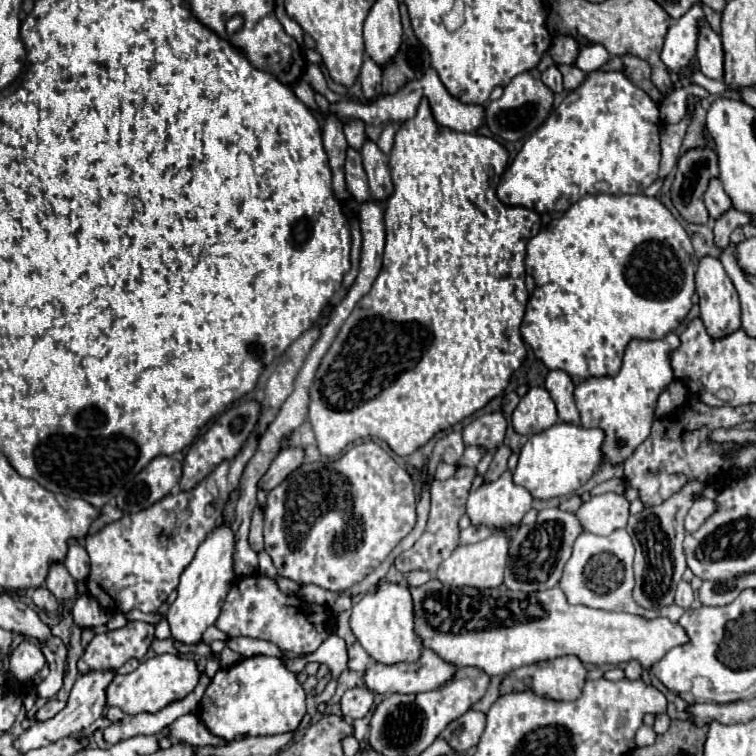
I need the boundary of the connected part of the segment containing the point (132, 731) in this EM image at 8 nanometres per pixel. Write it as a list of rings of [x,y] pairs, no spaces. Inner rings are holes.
[[[203,672],[195,690],[189,692],[183,700],[171,702],[167,704],[163,710],[155,712],[155,714],[133,714],[133,716],[125,716],[119,722],[111,724],[109,728],[105,728],[103,738],[109,746],[117,744],[119,740],[127,740],[133,736],[153,736],[159,734],[163,728],[167,728],[171,722],[175,722],[179,716],[193,712],[199,706],[199,700],[205,692],[205,686],[209,684],[209,676]]]

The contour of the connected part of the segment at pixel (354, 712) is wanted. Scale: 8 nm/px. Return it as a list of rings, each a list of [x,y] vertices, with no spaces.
[[[355,686],[345,690],[343,698],[341,698],[341,710],[343,716],[349,720],[355,718],[363,718],[373,706],[373,692],[365,686]]]

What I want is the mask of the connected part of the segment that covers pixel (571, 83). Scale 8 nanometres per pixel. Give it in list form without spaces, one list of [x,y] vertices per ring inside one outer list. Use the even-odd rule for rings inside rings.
[[[569,64],[569,66],[559,66],[561,74],[563,74],[563,88],[565,90],[575,90],[577,86],[581,86],[583,78],[585,78],[585,72],[579,70],[575,64]]]

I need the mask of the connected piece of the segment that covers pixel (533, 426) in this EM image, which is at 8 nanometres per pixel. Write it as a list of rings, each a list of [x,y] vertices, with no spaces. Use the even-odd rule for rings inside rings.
[[[541,386],[531,388],[515,408],[511,422],[517,434],[533,436],[557,422],[557,408],[549,392]]]

